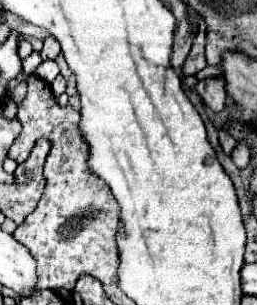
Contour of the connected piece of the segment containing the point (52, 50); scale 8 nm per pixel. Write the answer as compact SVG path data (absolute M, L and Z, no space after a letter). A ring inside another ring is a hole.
M47 36L45 38L45 42L43 42L43 50L41 50L41 58L43 60L55 60L57 58L57 54L61 52L61 46L59 46L59 42L53 38L53 36Z

